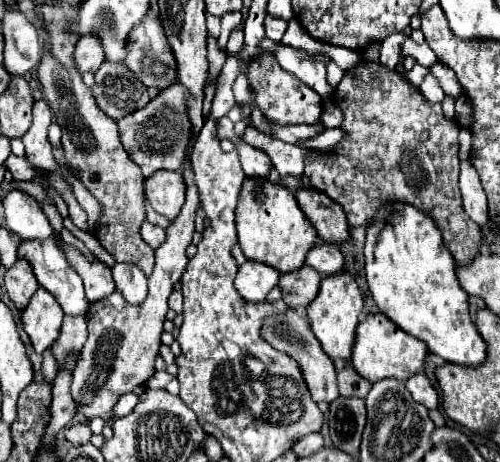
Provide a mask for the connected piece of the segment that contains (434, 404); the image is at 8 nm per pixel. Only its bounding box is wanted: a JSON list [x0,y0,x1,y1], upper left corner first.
[404,372,438,410]

